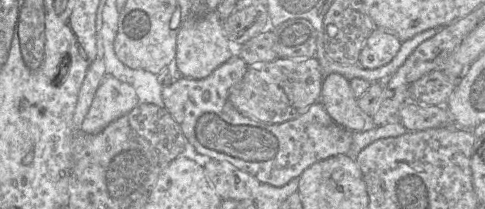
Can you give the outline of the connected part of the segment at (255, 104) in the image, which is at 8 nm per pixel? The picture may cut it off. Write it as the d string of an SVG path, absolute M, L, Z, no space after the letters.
M315 57L278 58L248 66L242 80L232 87L229 101L243 115L265 123L283 123L303 114L321 100L324 76Z

